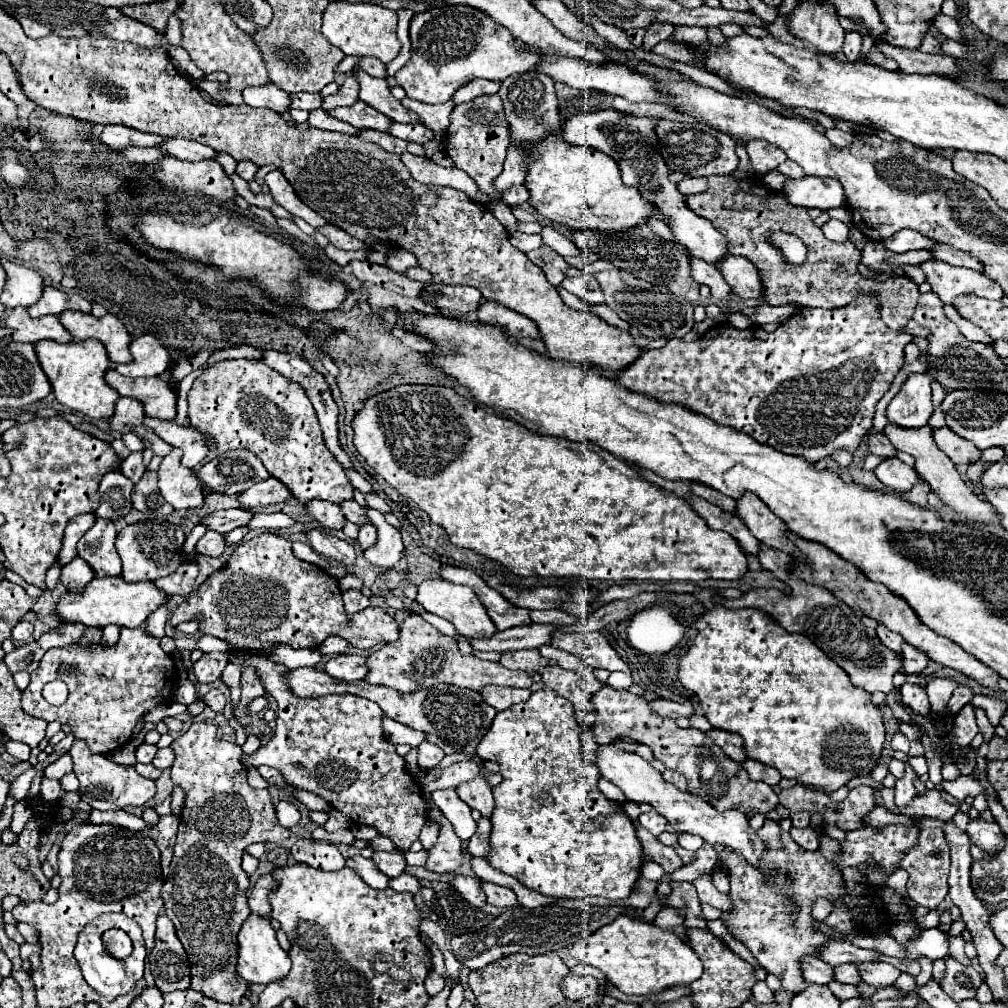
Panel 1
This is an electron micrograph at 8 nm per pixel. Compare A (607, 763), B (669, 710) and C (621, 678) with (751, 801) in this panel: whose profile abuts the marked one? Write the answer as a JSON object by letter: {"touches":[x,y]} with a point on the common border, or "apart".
{"A":{"touches":[713,805]},"B":{"touches":[657,713]},"C":{"touches":[615,689]}}

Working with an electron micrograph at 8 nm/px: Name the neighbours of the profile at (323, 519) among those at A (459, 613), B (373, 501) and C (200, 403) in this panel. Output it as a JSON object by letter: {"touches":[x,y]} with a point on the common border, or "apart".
{"A":"apart","B":"apart","C":{"touches":[321,500]}}

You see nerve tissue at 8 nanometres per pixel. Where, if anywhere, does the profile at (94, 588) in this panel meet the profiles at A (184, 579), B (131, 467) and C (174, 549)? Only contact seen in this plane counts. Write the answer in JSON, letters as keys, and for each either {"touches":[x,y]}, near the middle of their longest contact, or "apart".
{"A":{"touches":[160,588]},"B":"apart","C":{"touches":[136,581]}}

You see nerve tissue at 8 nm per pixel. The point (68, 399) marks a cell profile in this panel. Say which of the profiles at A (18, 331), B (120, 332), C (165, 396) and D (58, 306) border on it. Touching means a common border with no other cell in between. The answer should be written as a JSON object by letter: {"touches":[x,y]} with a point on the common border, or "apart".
{"A":{"touches":[53,340]},"B":{"touches":[100,342]},"C":{"touches":[110,385]},"D":"apart"}

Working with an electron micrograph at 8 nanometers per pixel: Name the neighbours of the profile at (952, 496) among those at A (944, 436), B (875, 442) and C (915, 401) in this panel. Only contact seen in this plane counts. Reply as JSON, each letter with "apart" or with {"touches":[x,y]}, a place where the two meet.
{"A":{"touches":[943,451]},"B":{"touches":[889,441]},"C":{"touches":[906,427]}}

